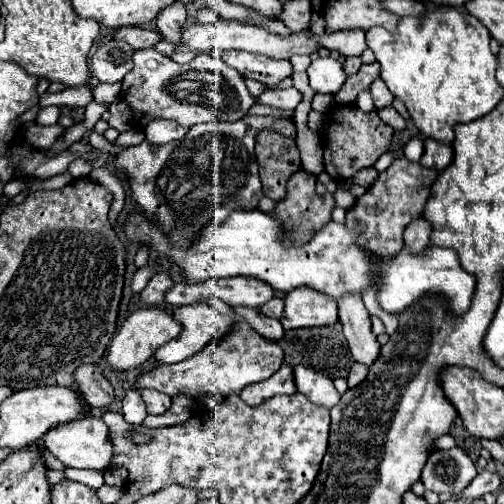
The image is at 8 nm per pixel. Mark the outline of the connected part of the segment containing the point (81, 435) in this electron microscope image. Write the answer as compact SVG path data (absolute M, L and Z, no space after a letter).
M85 416L81 420L59 424L59 426L51 428L49 432L45 432L41 442L57 460L61 460L65 466L71 466L71 468L105 470L109 466L111 456L113 456L105 424L99 418L93 418L93 416Z

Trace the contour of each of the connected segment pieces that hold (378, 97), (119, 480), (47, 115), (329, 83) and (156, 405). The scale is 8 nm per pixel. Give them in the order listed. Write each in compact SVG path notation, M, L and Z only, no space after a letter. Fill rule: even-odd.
M377 78L373 84L371 84L371 96L373 96L373 102L375 102L375 108L385 108L385 106L391 106L393 102L393 94L389 92L389 88L385 86L385 82L381 78Z
M117 466L105 470L103 476L105 476L105 482L107 484L113 484L113 486L125 486L125 480L127 480L125 468L117 468Z
M58 106L45 107L39 111L36 122L42 126L50 126L57 123L60 114L61 109Z
M317 58L307 68L309 84L315 92L335 94L347 80L343 64L337 58Z
M141 390L139 394L141 394L143 402L147 404L149 414L163 414L171 406L171 398L159 390Z

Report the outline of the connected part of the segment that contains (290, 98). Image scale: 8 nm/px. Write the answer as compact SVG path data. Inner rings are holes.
M293 86L285 90L265 90L259 96L255 96L255 102L271 106L271 108L295 110L295 106L301 102L301 94Z

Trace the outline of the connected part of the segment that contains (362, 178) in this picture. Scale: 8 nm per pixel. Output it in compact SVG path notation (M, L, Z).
M363 168L361 172L357 172L357 176L355 176L355 180L349 180L349 182L345 182L345 184L339 184L339 186L343 186L343 188L349 188L351 184L361 184L361 186L371 186L375 180L377 180L377 176L379 176L379 172L375 170L375 168Z

